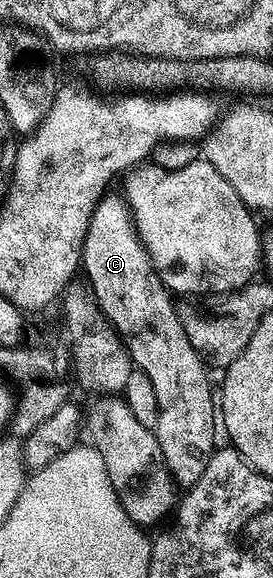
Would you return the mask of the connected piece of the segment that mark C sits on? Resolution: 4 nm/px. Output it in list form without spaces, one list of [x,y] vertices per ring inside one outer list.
[[[105,194],[93,211],[87,226],[85,245],[81,247],[83,276],[101,312],[121,336],[134,365],[155,386],[159,402],[159,422],[155,429],[165,468],[174,485],[188,490],[207,470],[207,462],[215,451],[212,426],[215,415],[215,392],[209,389],[206,361],[191,346],[187,330],[183,330],[174,297],[154,270],[147,250],[137,237],[129,205],[120,195]]]

